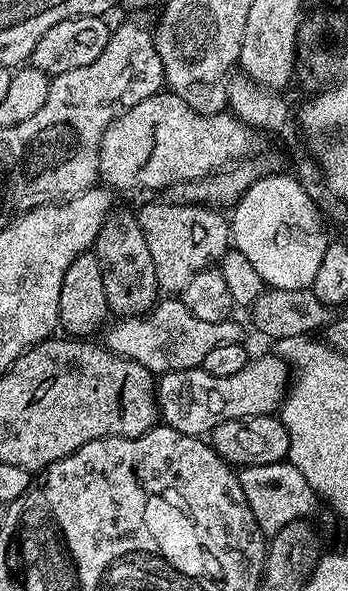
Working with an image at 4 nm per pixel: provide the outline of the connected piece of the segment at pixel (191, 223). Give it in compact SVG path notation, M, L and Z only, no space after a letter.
M148 203L138 211L142 237L150 248L150 261L154 261L154 277L160 291L179 293L194 277L194 273L219 264L230 247L230 223L219 210L199 203Z

